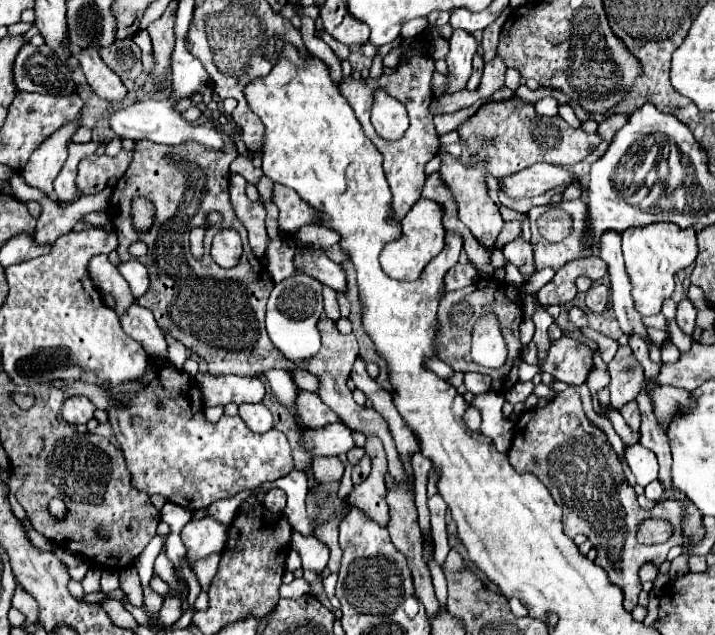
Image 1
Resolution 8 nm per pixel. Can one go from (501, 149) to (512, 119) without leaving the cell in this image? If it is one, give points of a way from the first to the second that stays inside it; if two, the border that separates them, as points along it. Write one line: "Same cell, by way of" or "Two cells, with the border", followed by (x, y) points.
Same cell, by way of (508, 134)

